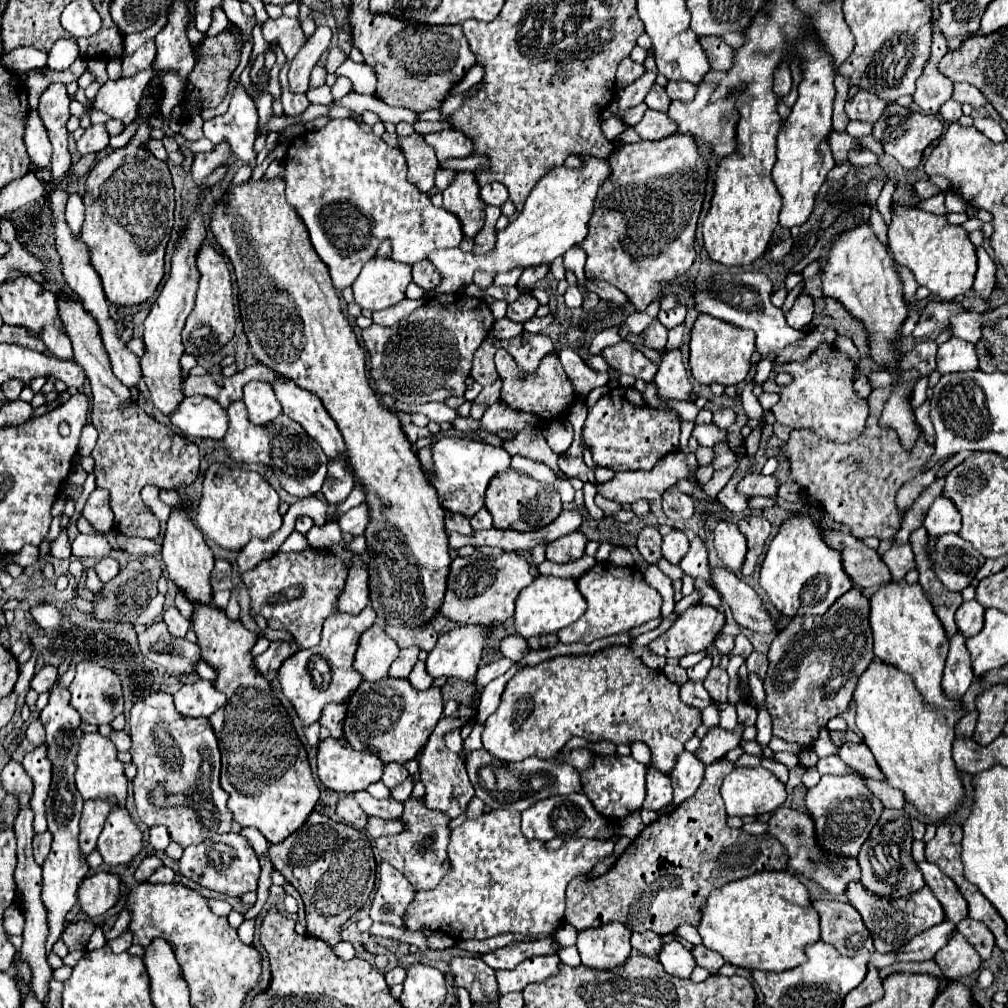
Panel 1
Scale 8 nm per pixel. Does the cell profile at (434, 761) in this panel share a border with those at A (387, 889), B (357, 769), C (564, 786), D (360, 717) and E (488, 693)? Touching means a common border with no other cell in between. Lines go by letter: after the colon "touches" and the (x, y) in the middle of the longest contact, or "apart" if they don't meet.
A: apart
B: apart
C: touches (468, 776)
D: touches (431, 733)
E: touches (476, 712)

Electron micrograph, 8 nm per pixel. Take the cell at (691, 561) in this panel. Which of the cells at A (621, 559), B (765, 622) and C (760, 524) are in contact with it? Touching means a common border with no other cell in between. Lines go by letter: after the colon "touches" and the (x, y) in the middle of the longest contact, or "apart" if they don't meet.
A: apart
B: touches (710, 576)
C: apart

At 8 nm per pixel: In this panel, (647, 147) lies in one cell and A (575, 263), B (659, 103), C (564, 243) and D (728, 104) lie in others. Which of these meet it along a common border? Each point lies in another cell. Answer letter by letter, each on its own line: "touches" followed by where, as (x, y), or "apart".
A: touches (585, 260)
B: apart
C: touches (596, 199)
D: touches (690, 134)

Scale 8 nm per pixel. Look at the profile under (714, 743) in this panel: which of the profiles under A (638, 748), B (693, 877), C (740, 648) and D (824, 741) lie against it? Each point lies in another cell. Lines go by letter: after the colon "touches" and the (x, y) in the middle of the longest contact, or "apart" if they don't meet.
A: apart
B: touches (714, 761)
C: apart
D: apart

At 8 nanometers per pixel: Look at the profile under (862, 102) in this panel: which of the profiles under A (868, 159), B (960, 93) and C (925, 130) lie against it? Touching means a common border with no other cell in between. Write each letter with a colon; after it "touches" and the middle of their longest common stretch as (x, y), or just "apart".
A: apart
B: apart
C: touches (881, 114)

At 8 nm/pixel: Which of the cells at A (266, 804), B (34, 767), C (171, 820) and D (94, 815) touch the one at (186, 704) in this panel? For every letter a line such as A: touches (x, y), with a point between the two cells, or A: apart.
A: touches (222, 694)
B: apart
C: touches (185, 715)
D: apart

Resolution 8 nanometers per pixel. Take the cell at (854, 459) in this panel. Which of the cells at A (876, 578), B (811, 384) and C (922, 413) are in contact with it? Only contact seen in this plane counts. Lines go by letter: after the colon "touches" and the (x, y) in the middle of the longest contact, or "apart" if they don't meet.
A: touches (852, 535)
B: touches (838, 441)
C: touches (926, 440)

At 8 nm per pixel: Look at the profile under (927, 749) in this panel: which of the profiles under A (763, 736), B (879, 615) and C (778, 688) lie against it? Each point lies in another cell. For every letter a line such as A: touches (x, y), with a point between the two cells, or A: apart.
A: apart
B: touches (915, 686)
C: touches (857, 679)

